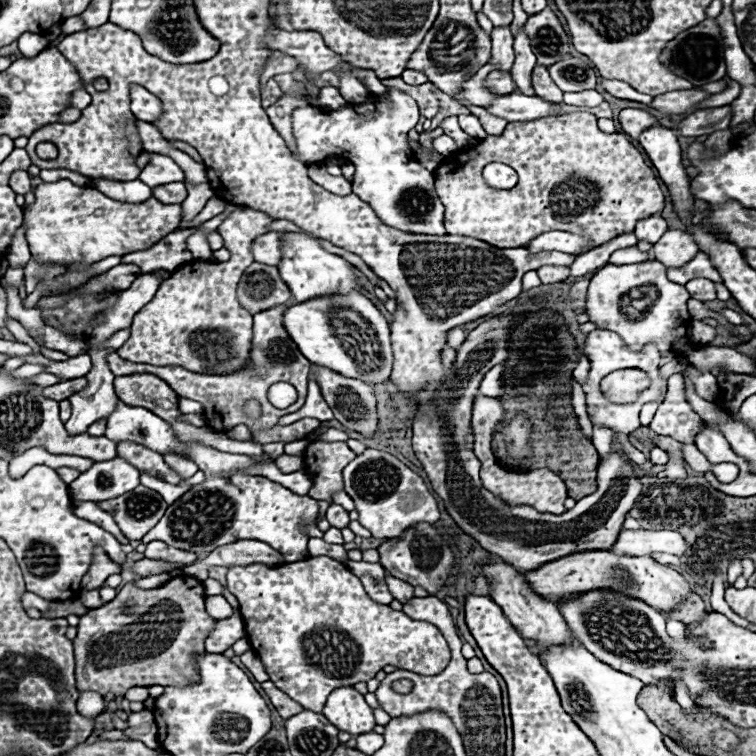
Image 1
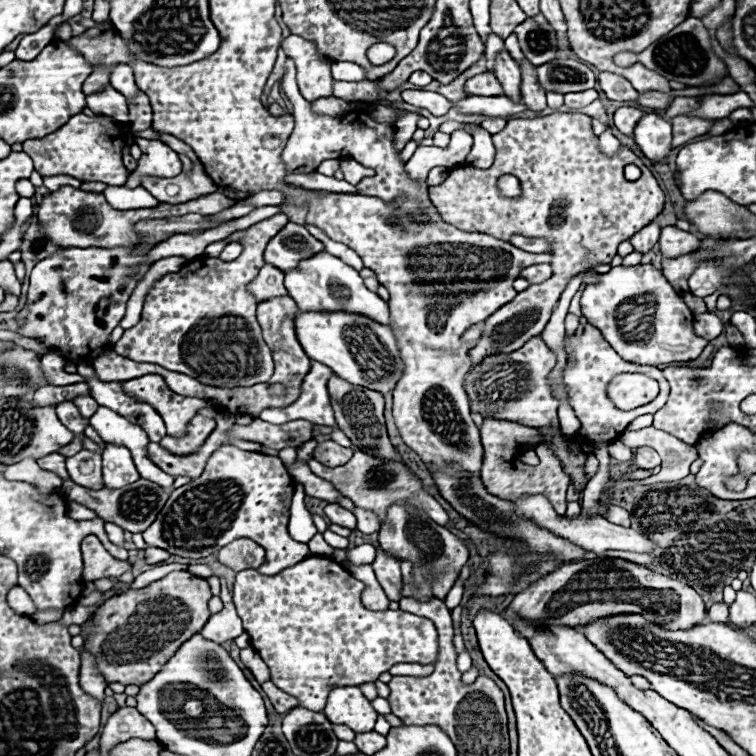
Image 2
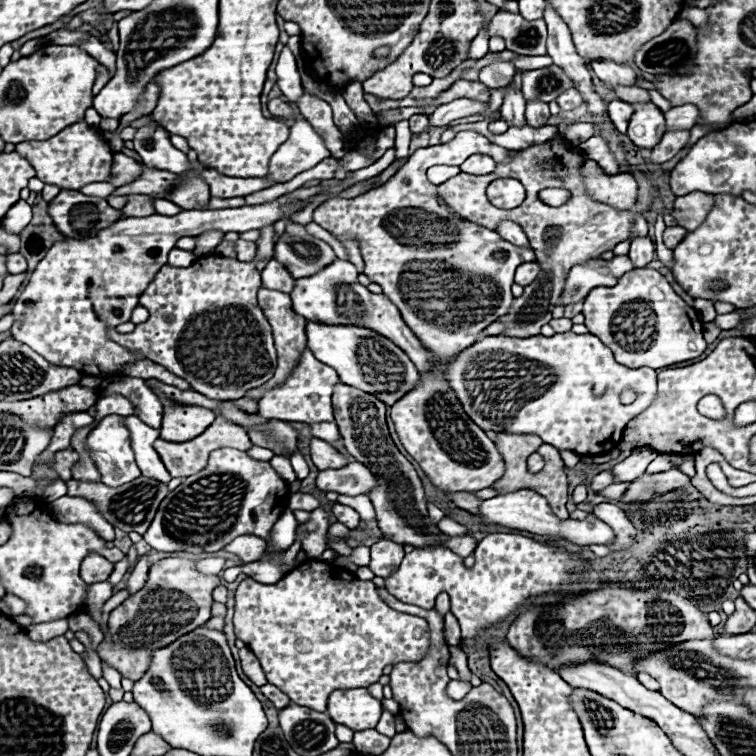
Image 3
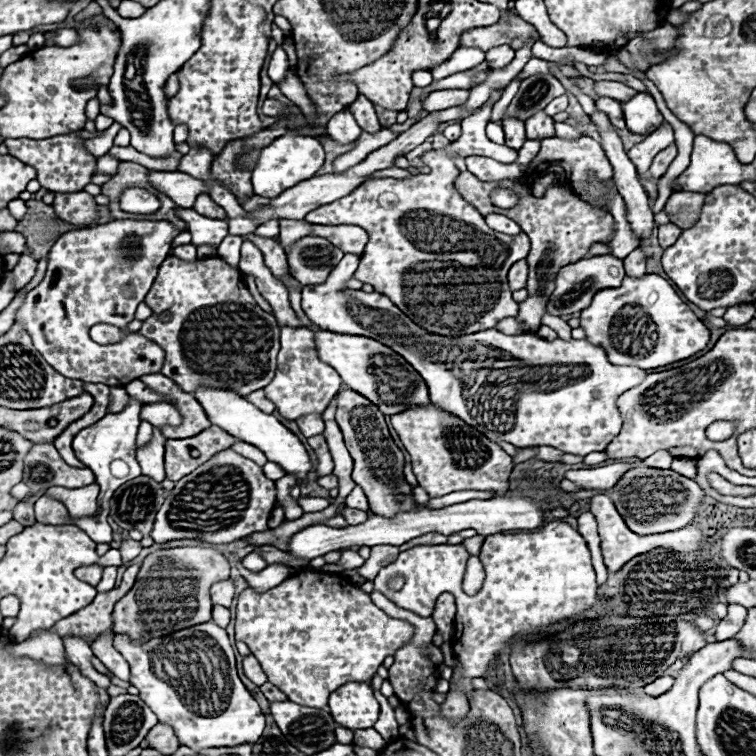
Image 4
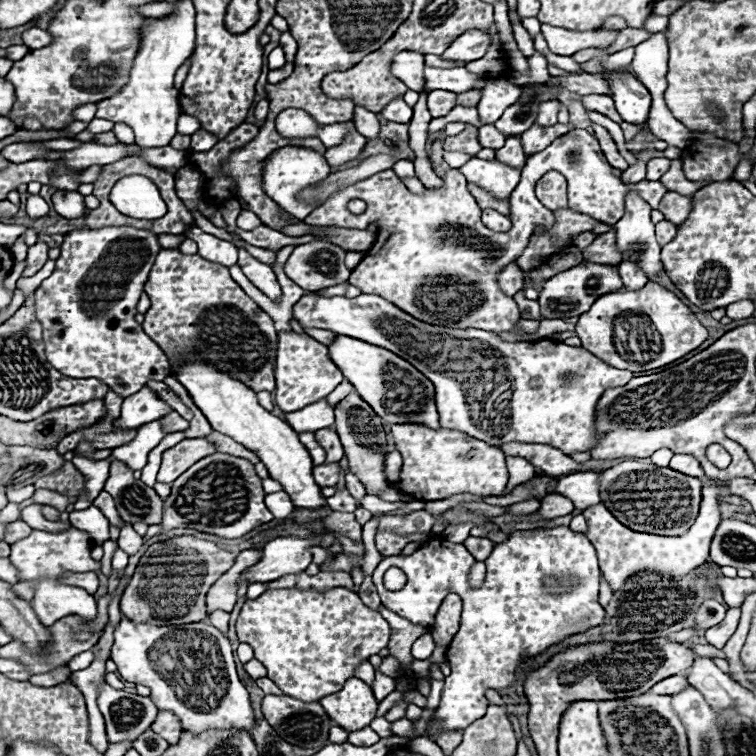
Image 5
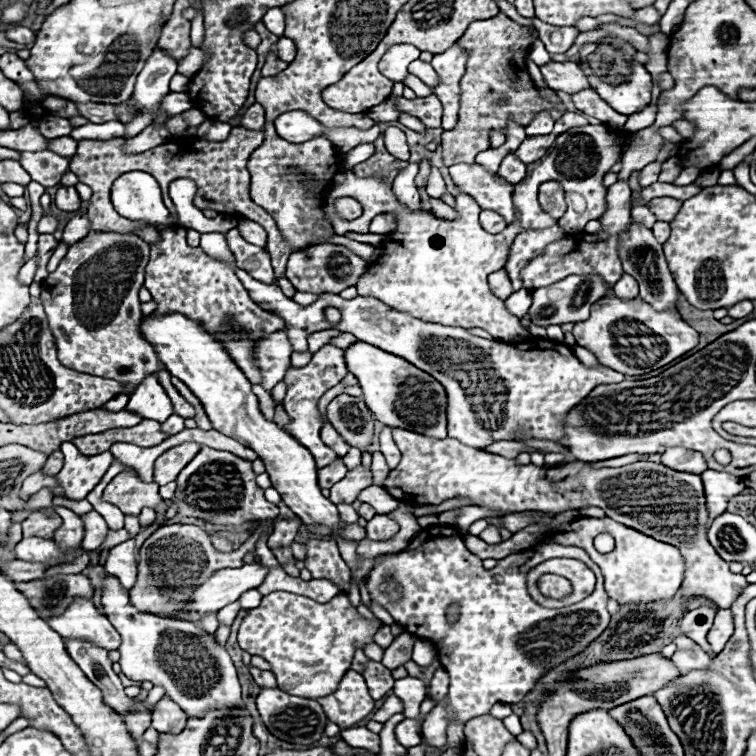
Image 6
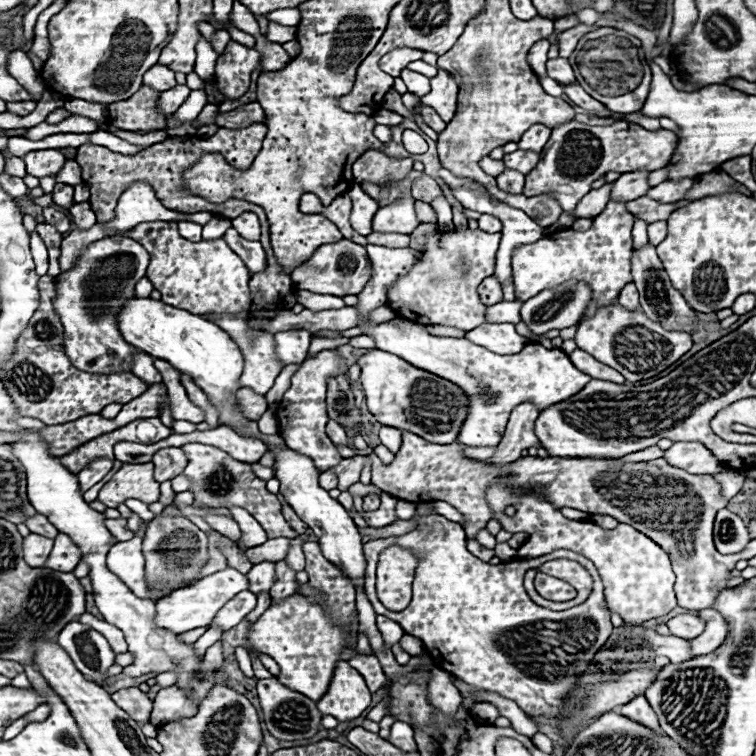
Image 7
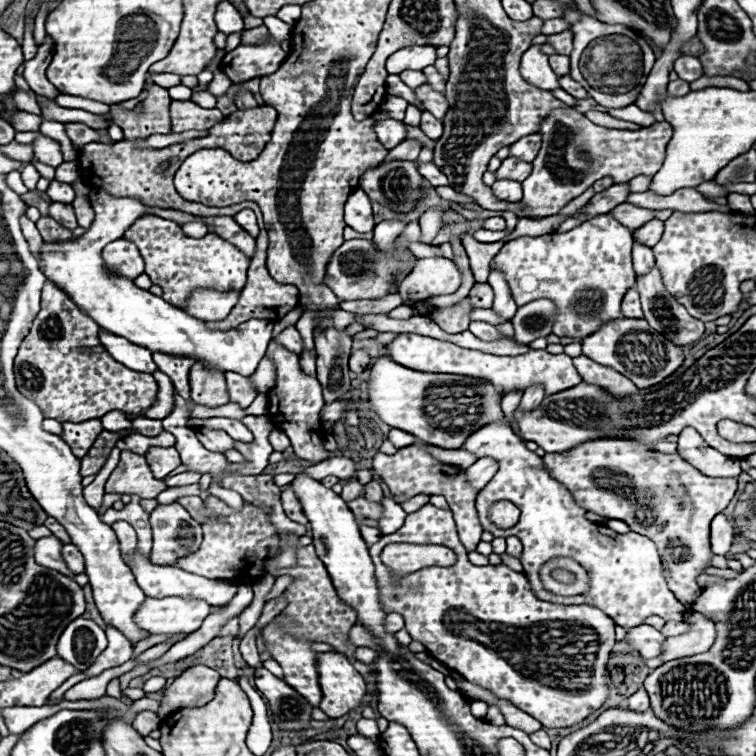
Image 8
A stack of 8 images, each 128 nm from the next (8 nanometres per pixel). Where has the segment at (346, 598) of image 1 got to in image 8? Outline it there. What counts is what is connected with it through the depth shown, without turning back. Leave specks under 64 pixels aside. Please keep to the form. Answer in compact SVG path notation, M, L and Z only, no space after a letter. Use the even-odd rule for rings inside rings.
M274 620L262 630L262 636L274 660L282 666L286 684L290 684L298 694L302 694L308 704L318 706L322 692L318 684L316 652L310 650L312 642L294 640L292 636L284 634Z

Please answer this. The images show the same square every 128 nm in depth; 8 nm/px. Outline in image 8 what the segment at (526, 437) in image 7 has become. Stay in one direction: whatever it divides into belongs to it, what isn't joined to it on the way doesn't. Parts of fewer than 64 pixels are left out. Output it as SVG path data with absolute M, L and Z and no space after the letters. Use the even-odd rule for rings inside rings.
M538 384L538 386L530 386L524 390L524 396L522 396L522 402L520 402L520 408L524 410L532 410L536 406L540 406L540 402L544 400L544 388ZM478 458L470 468L466 468L466 478L470 480L470 486L474 486L474 490L482 490L494 476L494 472L498 470L498 464L494 458Z

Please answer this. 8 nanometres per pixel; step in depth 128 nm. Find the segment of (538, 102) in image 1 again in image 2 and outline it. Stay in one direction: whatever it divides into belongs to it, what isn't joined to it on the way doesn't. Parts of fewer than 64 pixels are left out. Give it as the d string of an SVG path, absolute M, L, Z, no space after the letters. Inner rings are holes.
M466 96L454 104L460 114L482 114L482 116L508 116L524 112L524 104L516 104L506 96Z

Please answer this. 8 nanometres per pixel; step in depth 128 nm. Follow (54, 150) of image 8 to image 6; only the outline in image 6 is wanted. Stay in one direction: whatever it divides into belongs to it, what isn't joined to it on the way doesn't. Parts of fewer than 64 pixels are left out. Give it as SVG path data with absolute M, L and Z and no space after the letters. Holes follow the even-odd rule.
M50 150L40 152L22 152L19 160L34 182L40 182L44 188L56 186L62 178L62 174L68 170L70 160L62 158Z

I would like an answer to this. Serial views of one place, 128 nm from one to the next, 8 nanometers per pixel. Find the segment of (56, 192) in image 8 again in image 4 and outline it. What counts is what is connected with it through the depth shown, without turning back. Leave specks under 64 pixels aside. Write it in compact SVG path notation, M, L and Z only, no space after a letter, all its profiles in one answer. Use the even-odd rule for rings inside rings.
M74 192L74 194L54 194L54 210L56 214L70 224L92 224L98 220L98 204L94 196L88 192Z

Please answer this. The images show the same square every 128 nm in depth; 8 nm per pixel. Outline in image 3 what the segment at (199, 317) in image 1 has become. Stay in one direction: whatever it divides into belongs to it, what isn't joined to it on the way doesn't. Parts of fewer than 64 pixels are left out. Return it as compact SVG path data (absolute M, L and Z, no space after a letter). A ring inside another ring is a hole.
M268 226L264 230L260 230L262 236L258 240L258 260L266 258L270 260L272 254L274 254L274 246L272 246L272 236L274 236L274 226ZM200 256L188 268L174 268L164 266L150 282L150 286L140 296L140 304L144 304L150 312L150 318L142 324L136 324L134 332L120 334L116 328L108 330L110 340L130 348L140 350L148 360L164 366L168 372L188 380L192 390L202 392L214 400L238 400L248 390L258 388L270 380L276 372L276 348L270 322L266 320L264 312L258 308L256 292L262 280L256 272L254 262L240 262L234 258L224 256ZM172 316L172 320L164 320Z

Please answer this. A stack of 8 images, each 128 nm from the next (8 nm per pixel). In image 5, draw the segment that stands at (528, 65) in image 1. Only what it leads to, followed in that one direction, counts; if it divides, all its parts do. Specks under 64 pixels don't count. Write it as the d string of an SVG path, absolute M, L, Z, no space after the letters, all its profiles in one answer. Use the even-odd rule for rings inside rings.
M572 122L570 124L556 124L556 126L548 126L548 128L540 128L540 126L532 126L530 130L526 130L522 134L522 148L526 156L532 156L534 152L540 152L542 148L550 146L558 136L566 134L568 130L576 128Z

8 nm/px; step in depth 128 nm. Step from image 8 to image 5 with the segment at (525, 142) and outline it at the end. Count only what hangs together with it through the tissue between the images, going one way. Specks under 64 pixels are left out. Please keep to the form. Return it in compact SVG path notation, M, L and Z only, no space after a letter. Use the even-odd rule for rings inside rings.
M550 100L550 102L542 102L540 104L540 110L538 110L538 116L534 120L534 124L542 124L542 126L550 126L550 124L556 124L556 114L558 114L558 106L560 102L556 100Z

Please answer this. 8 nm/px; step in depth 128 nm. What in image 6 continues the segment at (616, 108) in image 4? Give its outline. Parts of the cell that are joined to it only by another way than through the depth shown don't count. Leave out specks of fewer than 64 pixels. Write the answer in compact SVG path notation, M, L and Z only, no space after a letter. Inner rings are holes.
M594 90L576 92L576 94L572 94L572 100L580 112L602 120L604 124L608 124L612 128L622 128L622 124L626 122L626 116L614 112Z

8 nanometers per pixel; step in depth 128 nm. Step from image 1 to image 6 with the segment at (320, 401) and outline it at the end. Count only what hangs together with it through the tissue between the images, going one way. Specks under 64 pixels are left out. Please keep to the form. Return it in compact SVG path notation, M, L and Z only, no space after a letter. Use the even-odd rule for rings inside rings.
M326 344L318 352L314 352L314 356L312 356L308 366L304 366L304 368L290 368L286 372L286 376L284 376L288 392L286 392L284 400L282 400L282 406L284 406L286 414L292 418L292 422L286 424L284 430L290 432L290 436L294 436L302 446L306 446L310 450L312 456L316 458L316 466L318 468L330 466L332 462L336 462L340 458L340 456L336 456L336 452L332 448L328 448L321 440L320 428L322 428L324 420L322 420L322 414L318 410L318 400L320 400L320 396L326 390L330 390L332 386L342 382L346 372L348 370L346 370L346 360L344 360L344 350L338 348L338 346Z

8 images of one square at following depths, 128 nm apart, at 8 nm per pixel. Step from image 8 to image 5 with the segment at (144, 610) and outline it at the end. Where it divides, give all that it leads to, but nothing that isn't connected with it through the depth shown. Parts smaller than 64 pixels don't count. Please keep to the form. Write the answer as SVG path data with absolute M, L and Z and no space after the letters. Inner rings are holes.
M322 533L314 538L276 538L270 540L264 546L264 556L258 564L244 570L244 574L238 574L236 588L240 586L242 578L246 578L246 584L254 582L272 582L286 574L300 574L308 568L312 562L312 554L308 552L310 546L327 548L332 545L335 538L331 533Z

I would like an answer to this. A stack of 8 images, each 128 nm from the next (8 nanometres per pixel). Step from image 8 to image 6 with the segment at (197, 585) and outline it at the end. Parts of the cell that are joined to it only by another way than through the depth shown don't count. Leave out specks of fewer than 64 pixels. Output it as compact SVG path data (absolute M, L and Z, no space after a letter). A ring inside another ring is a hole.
M126 540L110 550L104 565L106 572L116 576L127 590L134 586L136 576L138 576L134 550L136 550L136 542Z

